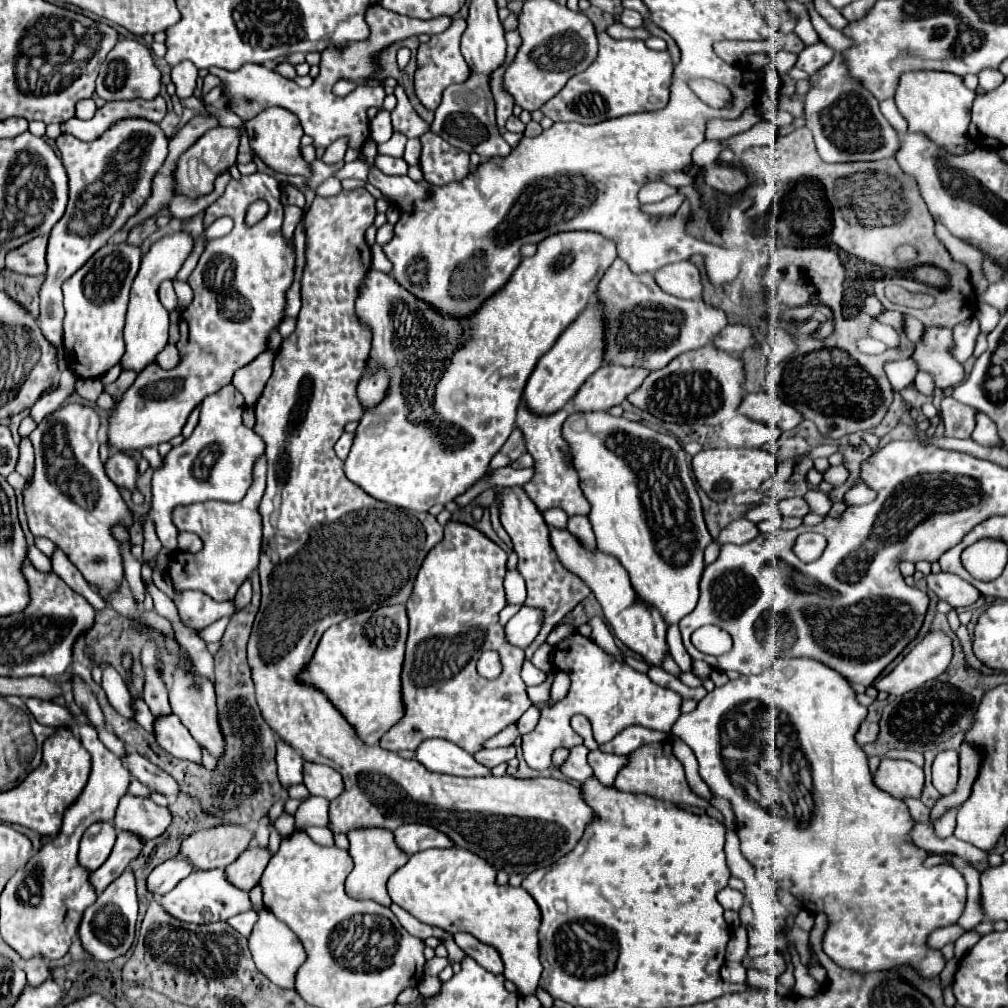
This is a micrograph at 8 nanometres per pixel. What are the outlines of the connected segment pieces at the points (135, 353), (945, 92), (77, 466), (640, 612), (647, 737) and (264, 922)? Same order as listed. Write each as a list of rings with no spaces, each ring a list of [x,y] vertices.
[[[176,233],[168,235],[160,241],[156,241],[148,255],[142,257],[142,265],[138,271],[138,277],[134,279],[132,293],[130,293],[130,305],[128,305],[128,315],[126,315],[126,327],[124,327],[124,343],[126,343],[126,353],[120,359],[122,371],[136,371],[140,373],[148,365],[156,363],[156,355],[166,347],[168,343],[168,311],[160,305],[158,299],[158,285],[164,279],[174,279],[176,273],[180,271],[182,263],[190,255],[194,247],[194,239],[188,233]]]
[[[906,71],[896,87],[896,107],[908,121],[908,131],[922,131],[938,145],[964,145],[970,123],[970,105],[976,93],[970,91],[960,75],[946,71]]]
[[[64,405],[62,409],[54,411],[30,433],[30,441],[36,453],[36,467],[30,487],[24,489],[24,509],[28,527],[34,537],[48,537],[66,553],[66,557],[78,567],[82,577],[96,587],[96,593],[108,603],[108,595],[118,591],[124,583],[124,565],[120,553],[120,541],[112,535],[114,525],[124,525],[126,529],[132,527],[134,515],[130,507],[120,497],[120,491],[114,483],[108,481],[102,461],[98,459],[98,427],[100,419],[98,413],[84,405]]]
[[[552,525],[548,529],[550,529],[550,545],[558,553],[558,561],[590,587],[590,591],[596,595],[598,603],[604,609],[608,625],[614,629],[614,635],[632,651],[640,653],[650,665],[662,665],[662,659],[668,653],[666,621],[658,613],[658,609],[638,599],[630,583],[630,577],[626,575],[626,569],[622,569],[620,561],[612,555],[602,553],[600,549],[594,549],[594,553],[584,549],[584,545],[572,533],[568,533],[568,529],[556,529]]]
[[[630,727],[630,729],[624,729],[624,731],[622,731],[618,737],[614,737],[612,741],[602,743],[600,749],[602,749],[604,753],[632,753],[632,751],[640,749],[642,745],[666,741],[668,737],[670,737],[670,735],[658,733],[658,731],[652,731],[652,729],[646,729],[646,727]]]
[[[262,907],[258,911],[258,921],[252,927],[252,933],[248,935],[248,947],[250,947],[256,967],[270,981],[274,981],[274,985],[284,985],[284,987],[294,989],[294,973],[298,971],[298,965],[302,965],[302,961],[306,961],[306,955],[304,955],[304,949],[302,949],[302,943],[298,941],[298,937],[274,913],[270,913],[270,909]]]

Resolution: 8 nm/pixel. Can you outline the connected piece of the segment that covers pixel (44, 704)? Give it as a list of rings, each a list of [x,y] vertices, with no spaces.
[[[26,699],[26,707],[34,715],[34,719],[40,725],[48,727],[72,727],[72,717],[66,707],[52,703],[52,701],[40,701],[40,699]]]

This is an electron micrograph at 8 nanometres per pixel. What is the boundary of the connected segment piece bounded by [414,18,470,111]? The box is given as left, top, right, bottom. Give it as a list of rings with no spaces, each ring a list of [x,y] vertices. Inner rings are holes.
[[[454,18],[444,33],[430,37],[430,41],[422,43],[418,49],[418,69],[414,75],[414,91],[416,91],[416,97],[420,99],[420,103],[430,111],[436,111],[436,107],[440,105],[440,99],[442,99],[442,91],[448,85],[464,83],[470,77],[470,69],[460,53],[460,37],[466,27],[467,23],[463,18]]]

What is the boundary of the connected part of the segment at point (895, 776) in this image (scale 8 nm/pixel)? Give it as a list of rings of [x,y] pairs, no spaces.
[[[882,759],[874,773],[874,785],[896,799],[918,799],[924,789],[924,771],[912,761]]]

